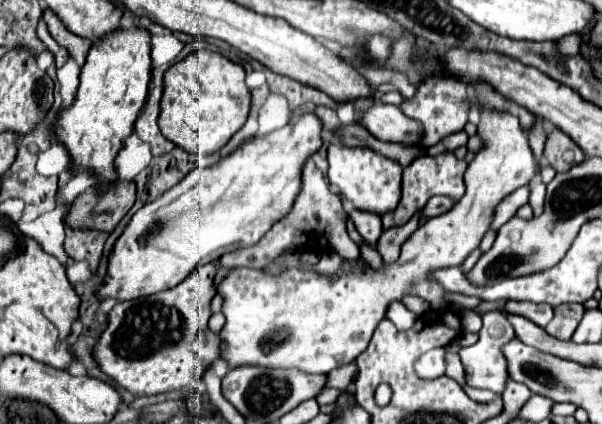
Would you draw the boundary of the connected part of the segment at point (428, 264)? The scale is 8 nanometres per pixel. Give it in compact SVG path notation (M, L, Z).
M480 109L478 135L484 139L484 149L480 149L476 153L476 159L468 165L468 171L464 175L464 197L448 213L432 217L424 225L420 225L418 231L402 245L400 257L394 263L384 263L378 271L374 271L370 265L362 265L360 261L348 261L346 267L334 275L320 275L308 269L286 271L280 277L272 277L246 267L228 271L218 285L218 293L224 297L222 313L226 317L226 325L220 331L220 337L224 341L222 359L230 361L230 367L250 363L262 367L298 367L310 373L330 373L334 367L342 367L354 361L368 347L374 329L386 317L386 309L392 301L402 301L406 295L414 295L428 301L432 311L448 311L450 305L446 301L446 289L432 279L432 273L446 267L460 267L464 259L474 249L478 249L482 237L490 229L496 205L518 187L528 185L530 179L544 169L544 165L534 159L528 145L528 135L522 131L514 115Z

